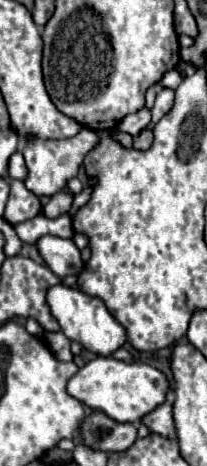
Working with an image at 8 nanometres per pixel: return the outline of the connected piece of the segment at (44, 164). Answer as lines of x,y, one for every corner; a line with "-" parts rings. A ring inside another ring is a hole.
81,128
75,136
71,138
61,138
61,140
41,140
37,136
27,136
23,140
23,156
29,168
29,176
23,182
33,194
37,196
53,196
55,192
65,188
65,182
73,176
77,176
79,166
83,164
83,158
87,152
91,152
99,144
99,136
95,130

